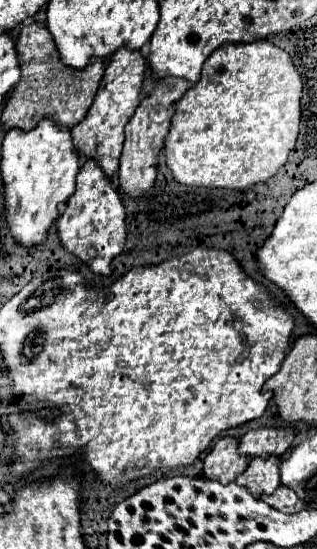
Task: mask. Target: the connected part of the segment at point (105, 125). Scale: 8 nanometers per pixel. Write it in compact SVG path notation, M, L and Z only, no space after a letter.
M119 49L107 65L109 67L105 69L105 77L101 79L99 91L95 95L95 101L87 117L71 129L71 137L73 137L75 153L79 157L93 159L103 169L103 173L111 179L119 171L119 155L125 141L125 125L133 117L141 101L139 93L141 93L141 83L143 83L143 73L147 63L139 51Z

